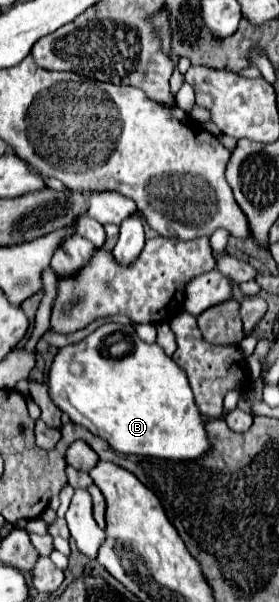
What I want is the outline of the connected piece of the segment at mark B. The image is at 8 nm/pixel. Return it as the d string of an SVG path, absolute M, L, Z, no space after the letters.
M104 323L80 343L58 349L50 365L46 385L54 405L66 413L70 421L102 437L118 453L186 461L196 459L210 449L204 419L194 405L194 395L186 373L172 361L172 357L164 353L160 345L144 343L130 325Z

